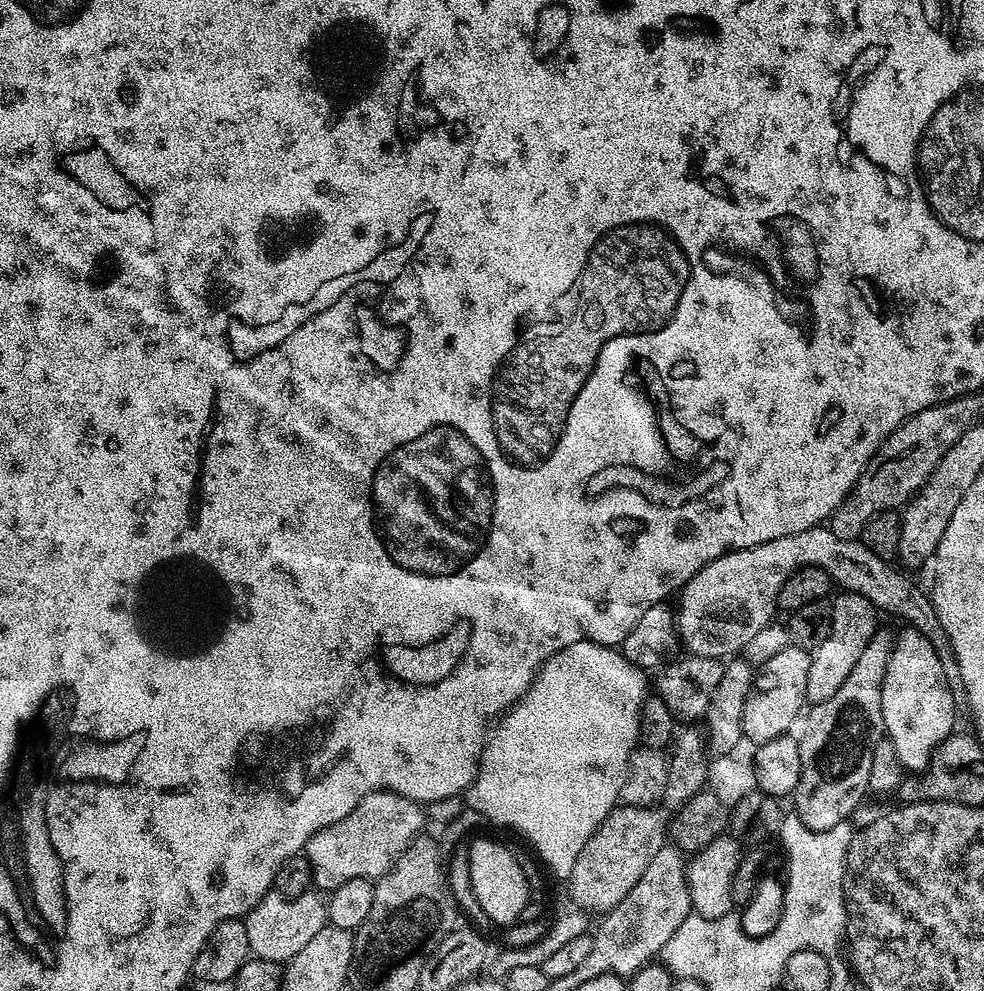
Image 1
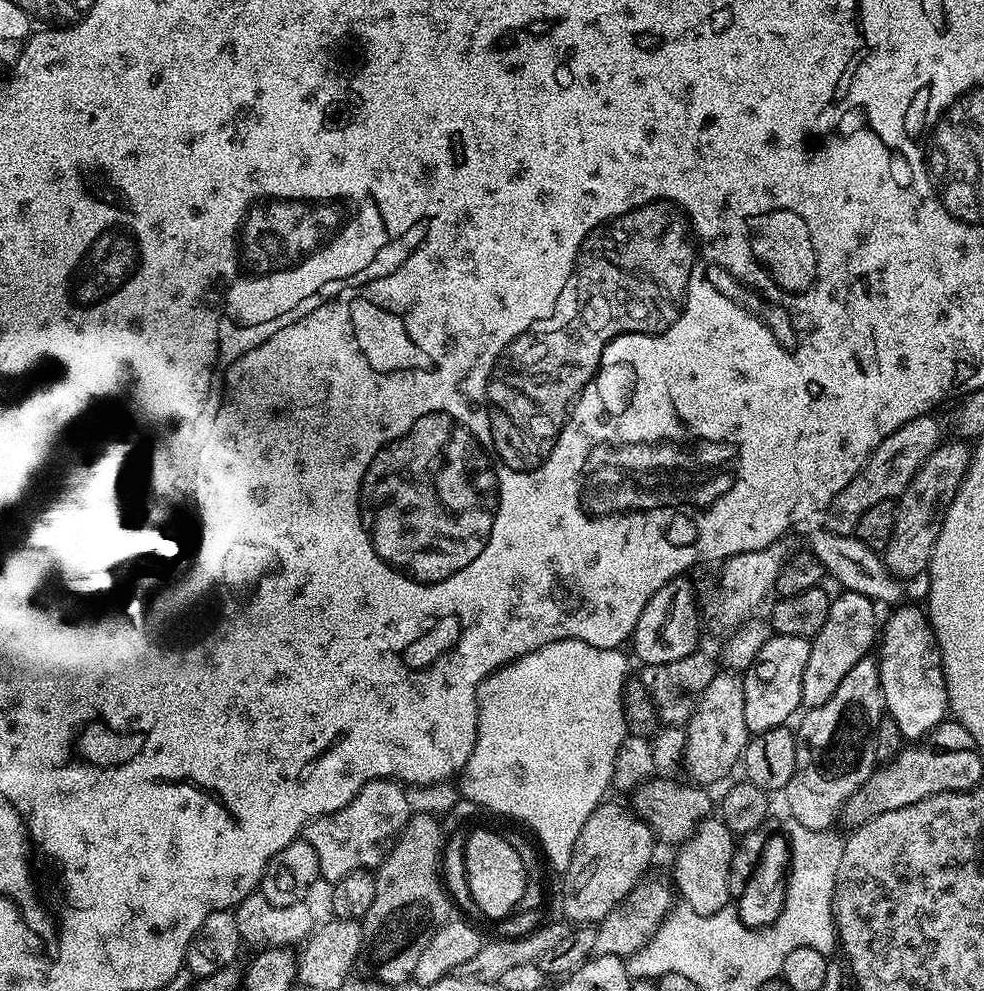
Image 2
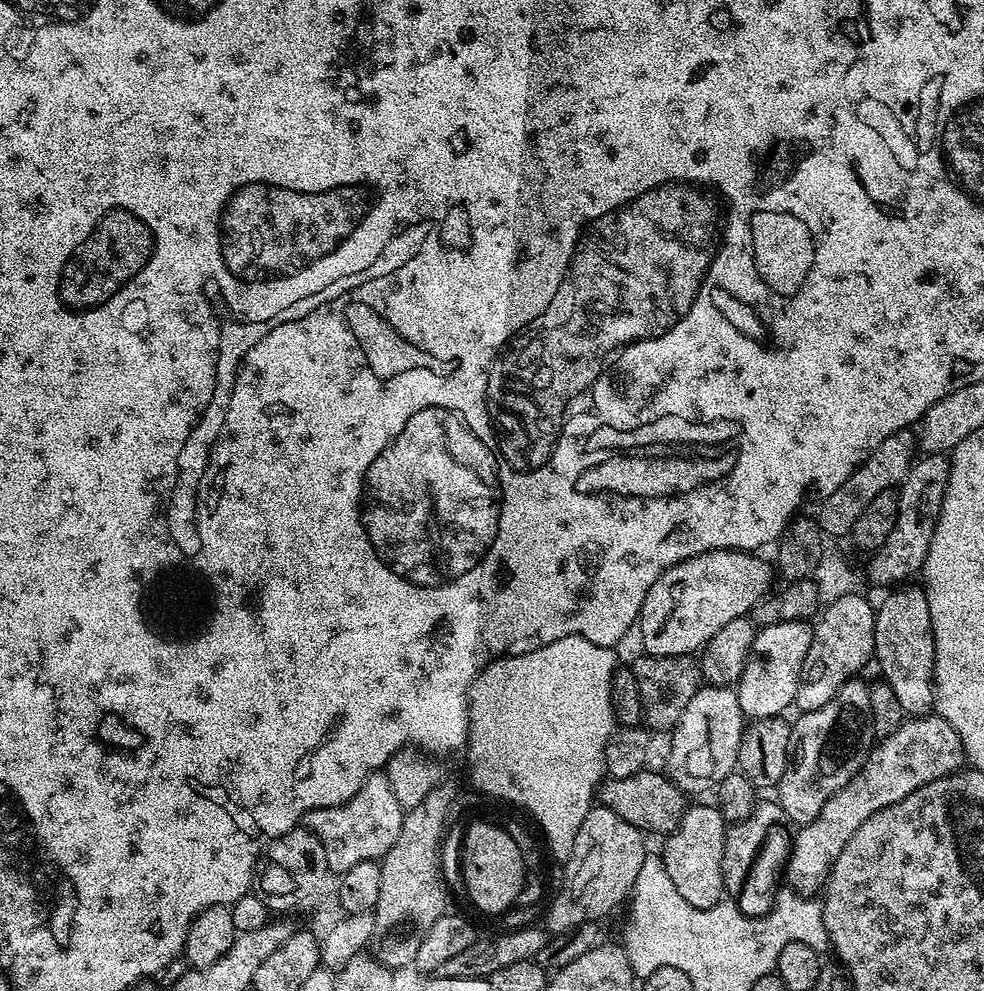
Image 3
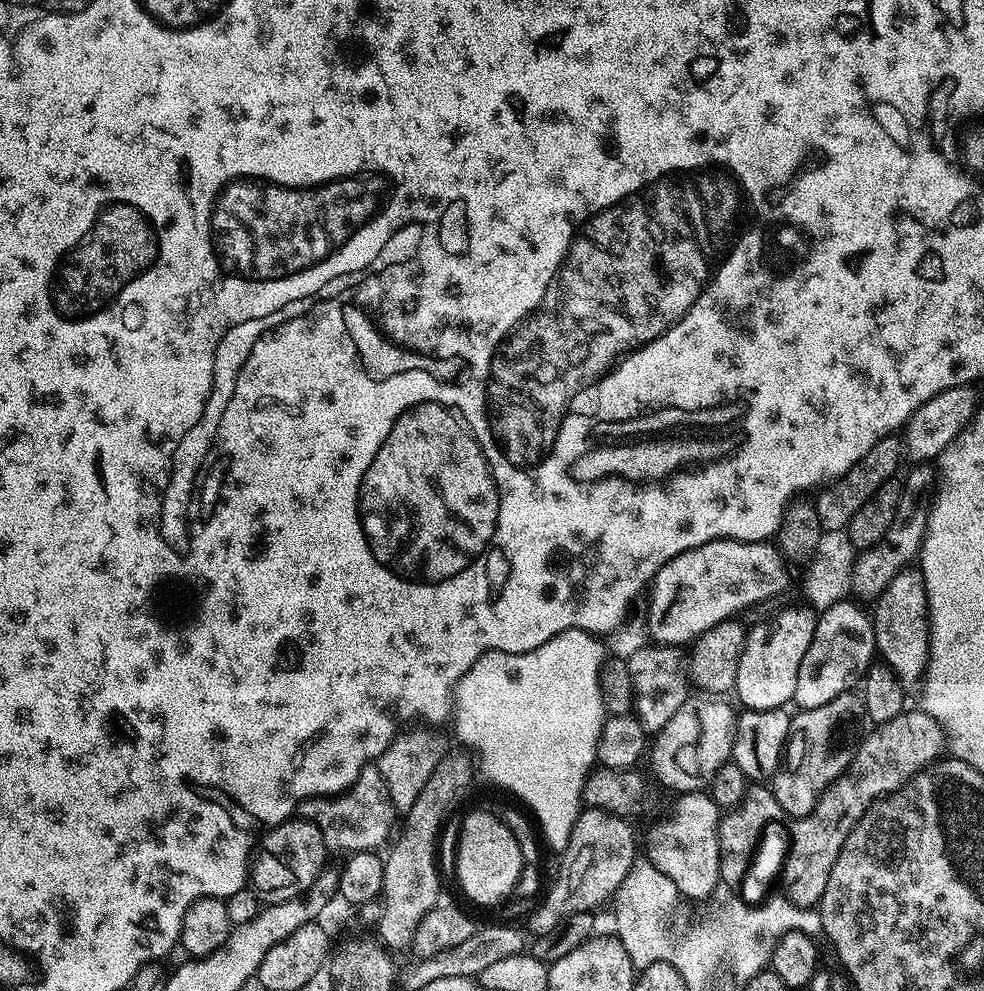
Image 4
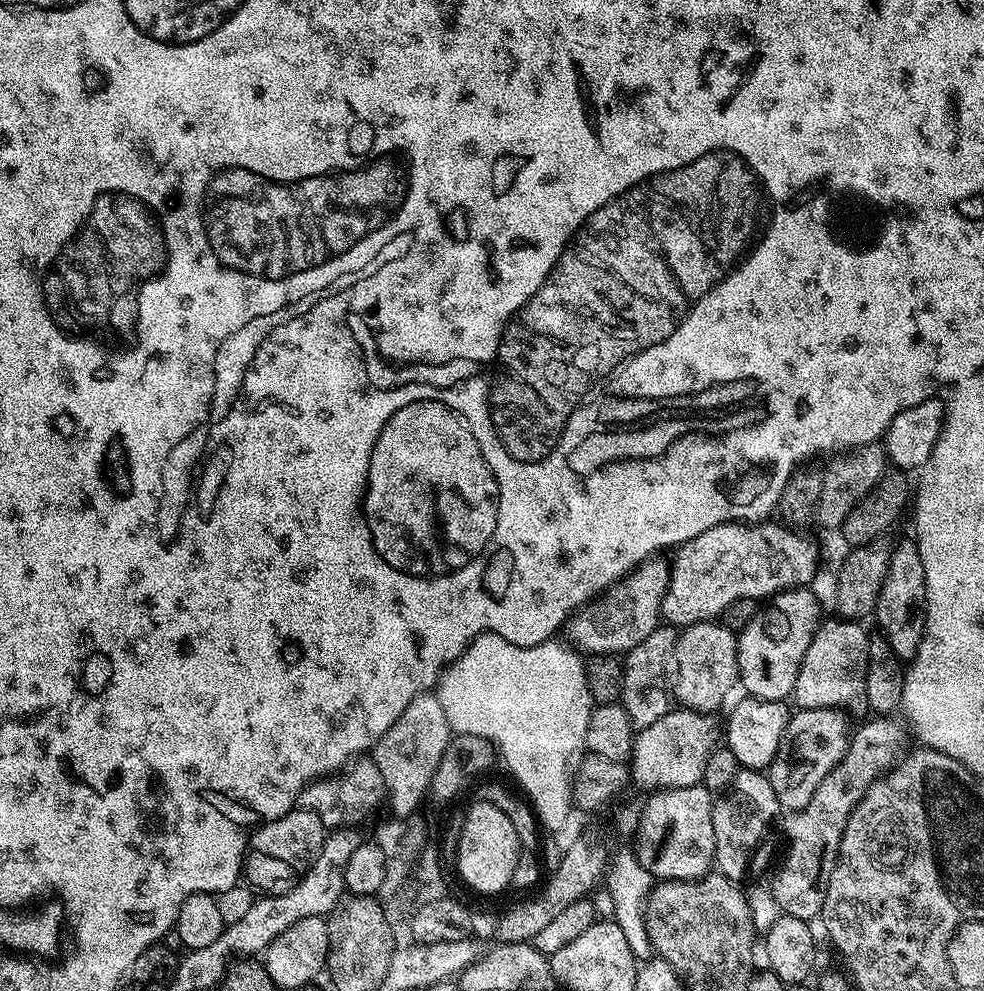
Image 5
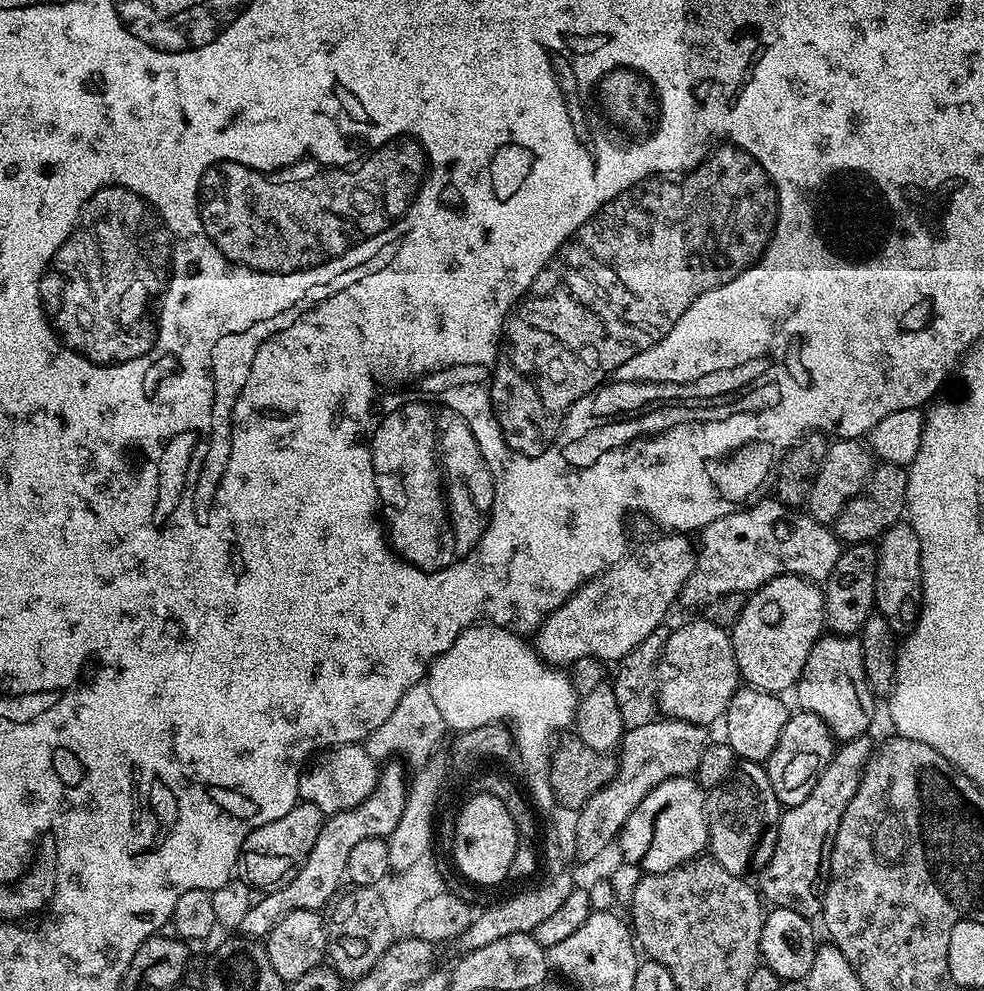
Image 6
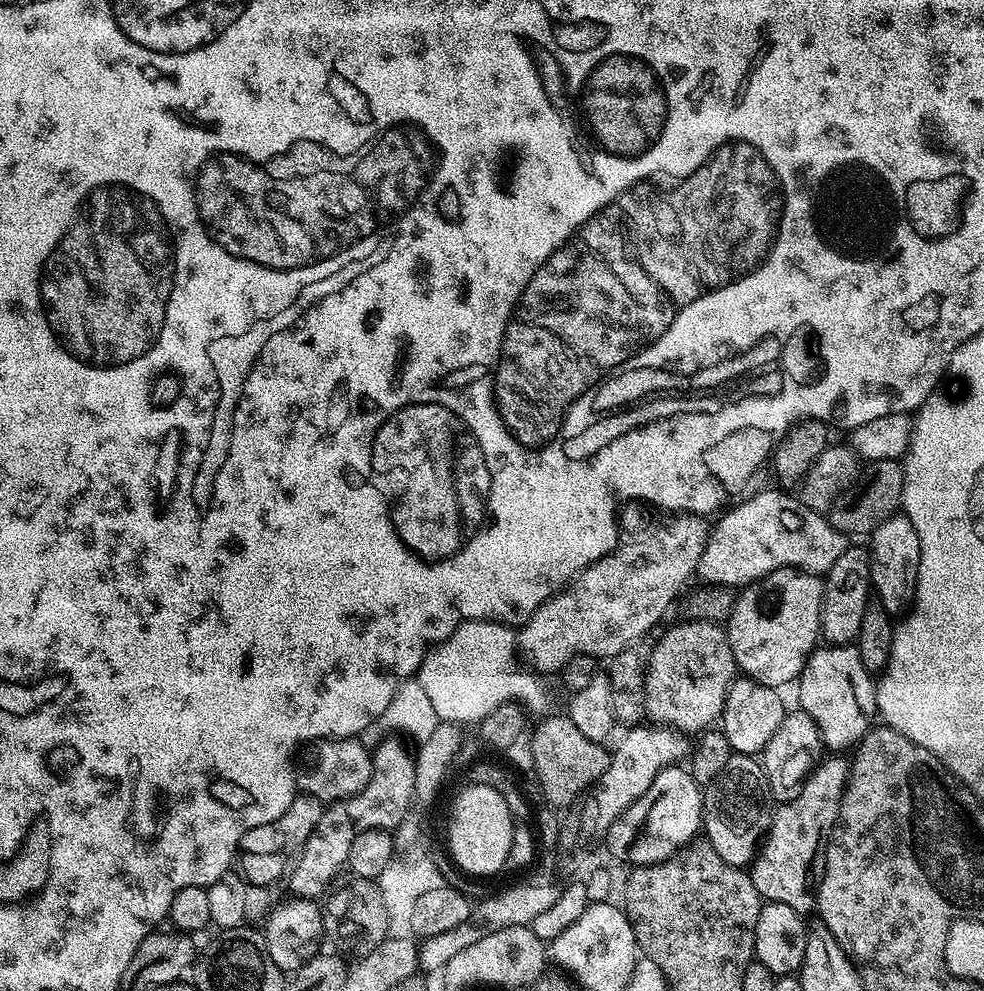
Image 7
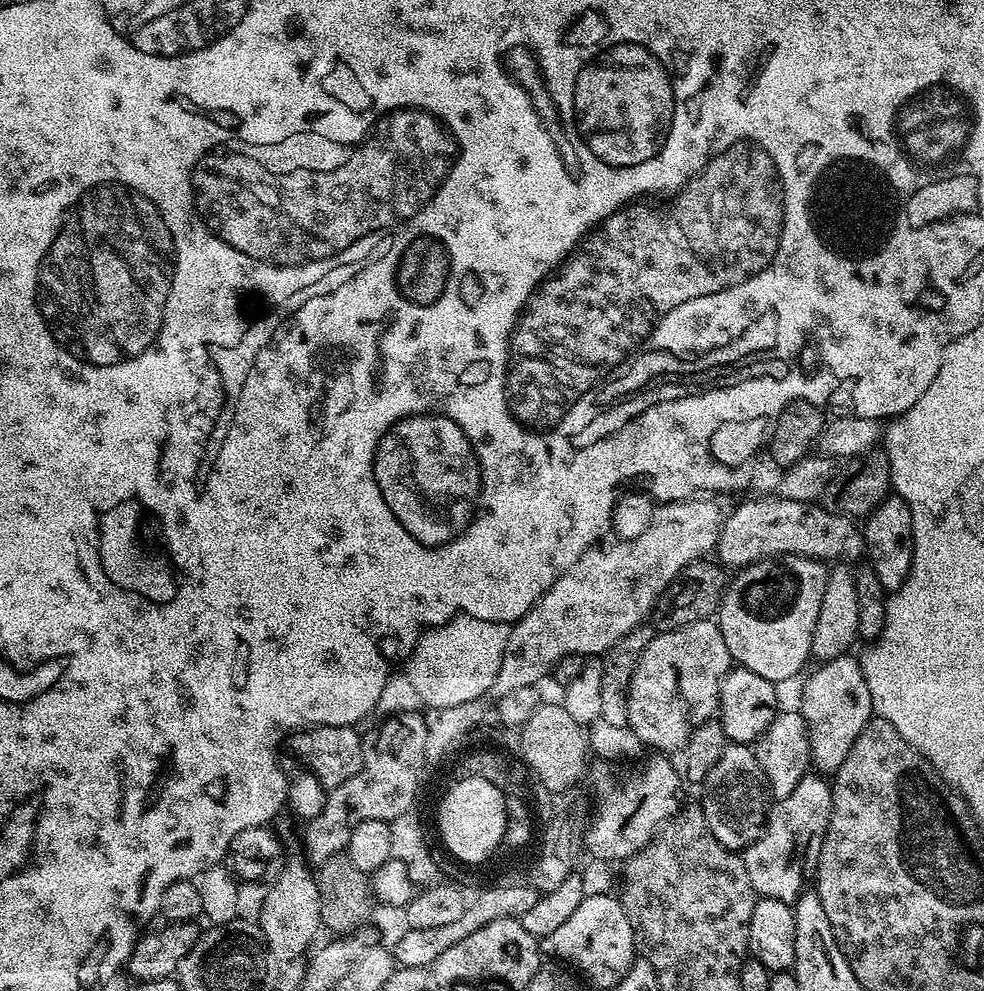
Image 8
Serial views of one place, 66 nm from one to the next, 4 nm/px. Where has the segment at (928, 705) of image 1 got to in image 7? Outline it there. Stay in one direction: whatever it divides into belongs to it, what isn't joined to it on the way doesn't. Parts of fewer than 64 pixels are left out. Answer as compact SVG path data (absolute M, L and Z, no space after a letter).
M903 514L886 518L870 534L870 567L872 569L871 591L878 595L878 602L887 610L889 616L896 618L911 609L916 599L916 583L918 582L918 530L914 530L914 522Z

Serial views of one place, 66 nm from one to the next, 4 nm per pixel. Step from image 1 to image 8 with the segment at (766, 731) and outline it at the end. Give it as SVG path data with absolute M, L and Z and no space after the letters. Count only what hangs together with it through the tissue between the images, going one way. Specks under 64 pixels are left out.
M770 556L767 560L759 560L739 569L727 581L718 611L722 638L726 638L733 661L739 667L754 670L754 674L762 674L762 678L773 682L788 680L796 675L799 677L805 671L804 663L812 656L812 639L828 574L825 561L812 560L809 556Z

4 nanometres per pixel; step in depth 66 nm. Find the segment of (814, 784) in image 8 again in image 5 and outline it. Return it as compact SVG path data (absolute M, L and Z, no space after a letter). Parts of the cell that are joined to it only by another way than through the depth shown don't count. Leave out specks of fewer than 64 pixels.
M872 719L876 720L866 721L857 732L855 729L851 733L842 762L838 762L838 766L834 766L834 770L830 770L826 778L822 778L818 790L814 790L814 798L810 798L808 805L797 812L787 813L788 821L784 824L784 832L788 835L788 853L785 854L784 861L772 880L770 897L771 903L783 915L809 922L819 917L826 902L830 874L836 865L842 830L846 830L846 822L854 806L858 806L868 787L888 769L894 767L909 747L909 729L899 719Z

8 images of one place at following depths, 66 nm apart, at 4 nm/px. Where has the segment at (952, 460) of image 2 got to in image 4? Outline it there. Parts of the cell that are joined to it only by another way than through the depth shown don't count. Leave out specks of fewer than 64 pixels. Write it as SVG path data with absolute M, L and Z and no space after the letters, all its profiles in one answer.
M928 462L917 463L913 468L916 469L908 477L903 477L903 491L900 494L898 510L894 514L894 522L886 530L884 539L879 540L872 548L863 549L855 557L850 592L857 601L875 602L882 594L882 590L890 586L890 578L894 578L894 574L909 567L919 557L928 525L930 493L933 491L938 476L933 465Z

